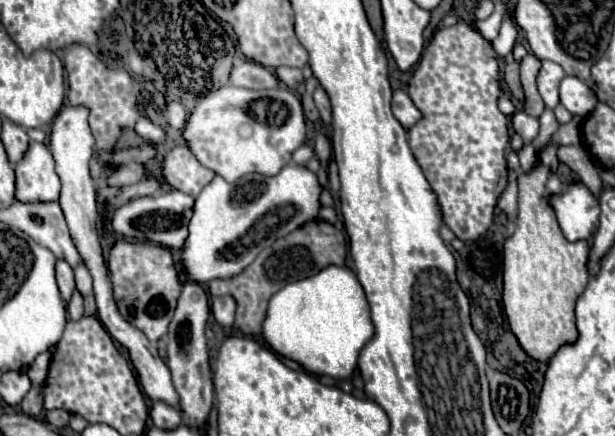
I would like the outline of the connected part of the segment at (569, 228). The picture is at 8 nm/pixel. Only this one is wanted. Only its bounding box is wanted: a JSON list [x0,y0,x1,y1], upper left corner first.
[549,182,599,242]

